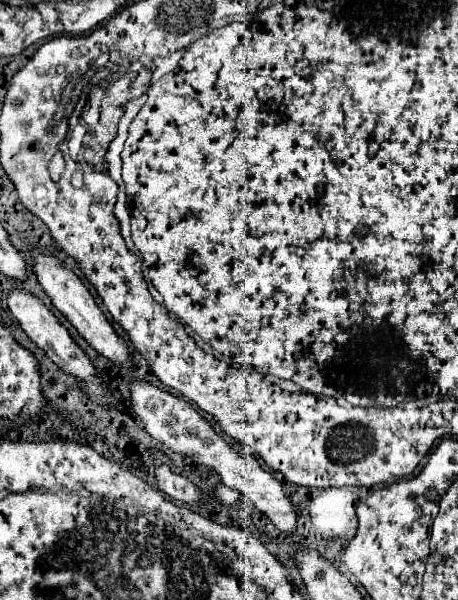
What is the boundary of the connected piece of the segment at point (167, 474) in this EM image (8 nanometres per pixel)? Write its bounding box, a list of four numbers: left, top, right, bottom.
[155,465,201,504]

